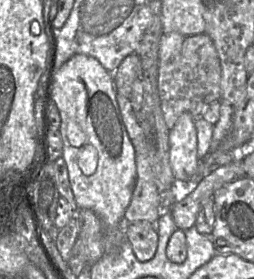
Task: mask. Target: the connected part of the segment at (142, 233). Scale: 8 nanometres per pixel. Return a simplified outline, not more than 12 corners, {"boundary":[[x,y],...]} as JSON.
{"boundary":[[146,221],[126,224],[125,236],[139,261],[154,257],[158,233]]}

